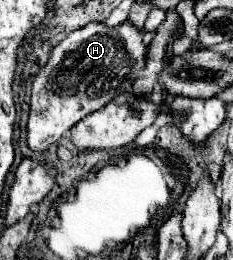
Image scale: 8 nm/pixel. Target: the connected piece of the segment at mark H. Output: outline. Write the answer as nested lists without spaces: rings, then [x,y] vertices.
[[[92,22],[70,32],[52,50],[48,64],[34,78],[26,138],[28,146],[32,150],[46,150],[84,116],[106,106],[118,94],[132,90],[134,78],[138,78],[146,66],[146,52],[144,28],[134,28],[130,22],[114,28],[104,22]]]

